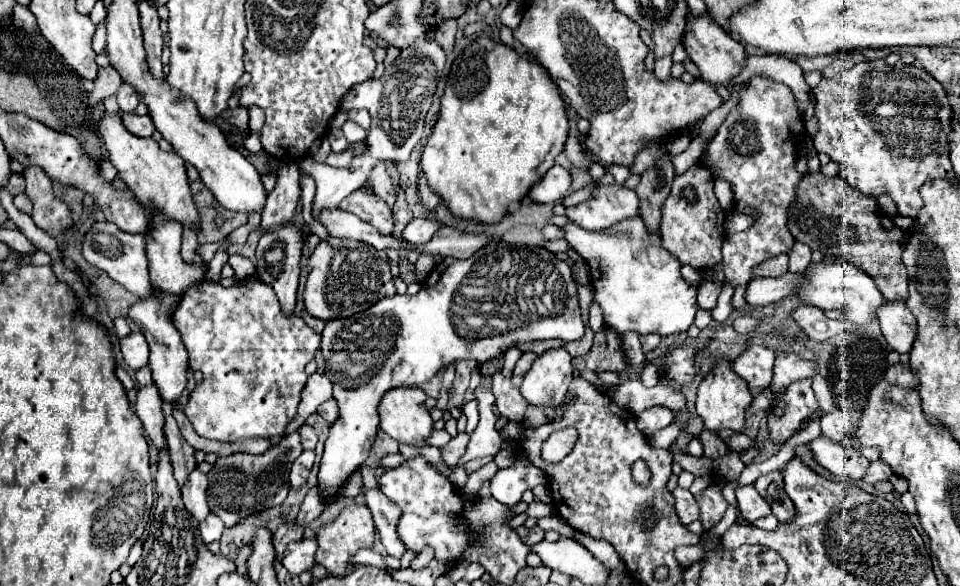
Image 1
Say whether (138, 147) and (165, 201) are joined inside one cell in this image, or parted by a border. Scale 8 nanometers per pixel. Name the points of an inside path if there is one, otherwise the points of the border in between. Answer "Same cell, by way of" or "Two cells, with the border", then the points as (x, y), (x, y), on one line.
Same cell, by way of (156, 172)

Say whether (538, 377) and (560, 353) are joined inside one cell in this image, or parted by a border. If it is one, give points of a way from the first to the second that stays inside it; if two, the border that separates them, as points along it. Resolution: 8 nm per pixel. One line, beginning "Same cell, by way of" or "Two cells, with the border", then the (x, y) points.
Same cell, by way of (549, 364)

